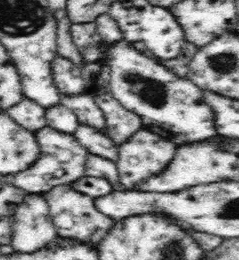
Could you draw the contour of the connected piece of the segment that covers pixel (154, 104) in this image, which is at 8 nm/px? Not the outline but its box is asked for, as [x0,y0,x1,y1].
[102,40,216,145]

